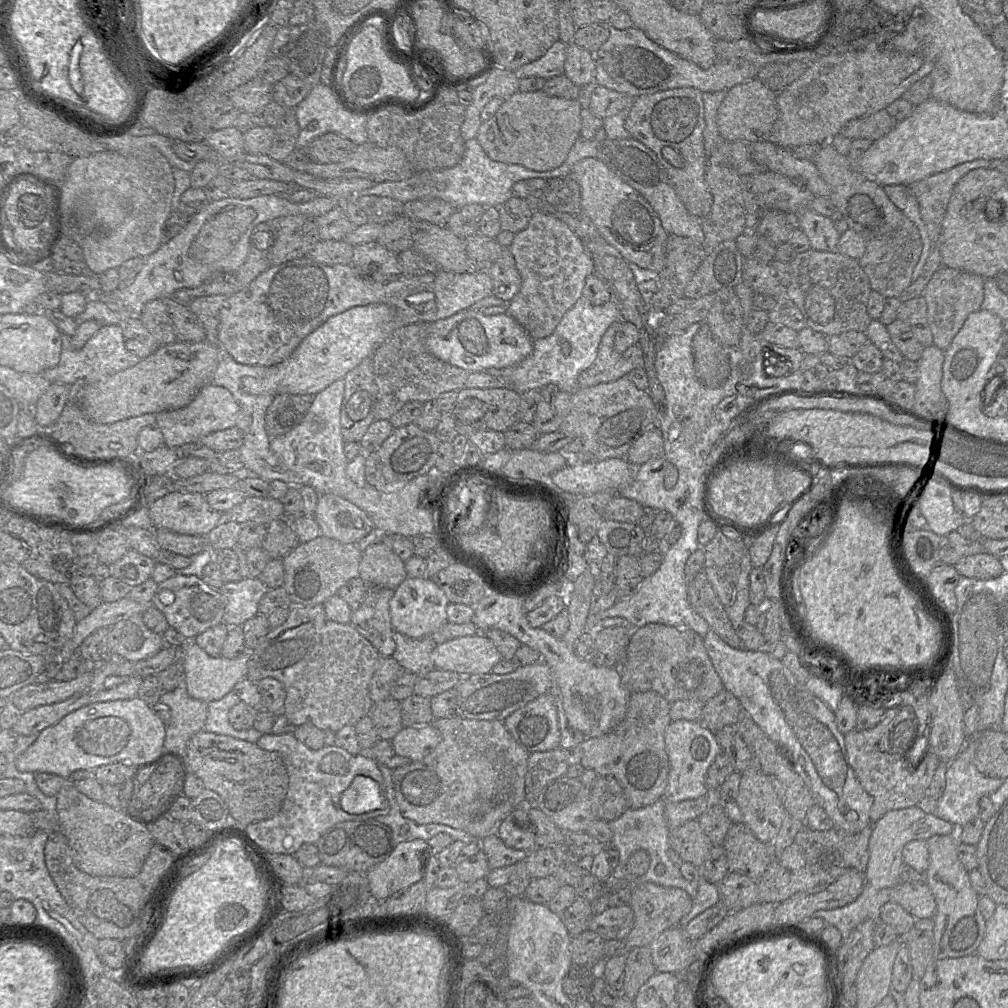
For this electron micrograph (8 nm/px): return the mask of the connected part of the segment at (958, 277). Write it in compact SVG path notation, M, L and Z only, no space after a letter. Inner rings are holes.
M943 265L932 275L922 296L927 305L927 320L933 336L933 345L945 351L968 315L982 309L984 280L985 278L979 275Z

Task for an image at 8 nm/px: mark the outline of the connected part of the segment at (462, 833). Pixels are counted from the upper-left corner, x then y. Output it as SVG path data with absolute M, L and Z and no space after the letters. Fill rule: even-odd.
M380 766L380 771L385 782L385 793L389 802L389 813L378 816L375 819L391 829L393 834L393 848L400 843L414 839L428 841L439 833L446 833L450 835L454 841L462 841L464 844L477 841L465 830L455 829L444 824L416 824L403 817L396 802L392 770L386 766Z

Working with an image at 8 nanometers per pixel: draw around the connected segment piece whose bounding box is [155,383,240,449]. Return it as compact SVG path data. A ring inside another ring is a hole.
M208 383L198 391L188 406L157 413L155 424L163 434L164 445L177 449L183 444L199 441L212 432L235 427L239 412L239 404L230 391L224 387Z

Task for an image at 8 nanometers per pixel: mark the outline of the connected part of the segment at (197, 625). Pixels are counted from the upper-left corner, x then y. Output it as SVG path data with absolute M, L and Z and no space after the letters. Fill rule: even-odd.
M176 574L158 584L151 605L162 612L169 627L173 627L187 639L193 640L207 629L223 622L226 597L221 589L213 589L200 577Z

